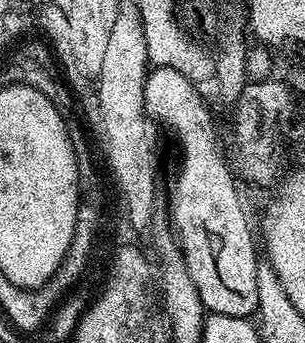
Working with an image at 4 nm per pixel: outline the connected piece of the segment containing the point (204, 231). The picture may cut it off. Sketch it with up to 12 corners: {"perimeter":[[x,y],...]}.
{"perimeter":[[145,79],[181,146],[176,242],[206,312],[258,314],[259,247],[198,84]]}

